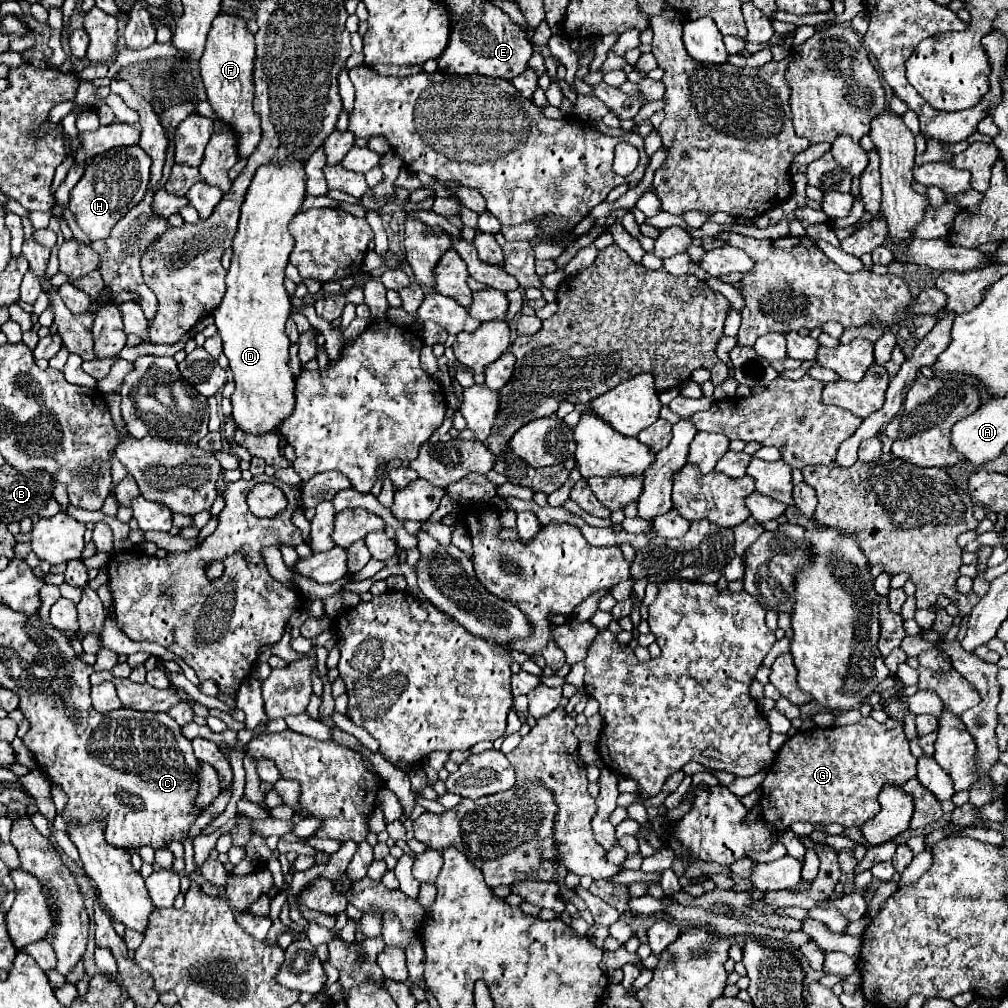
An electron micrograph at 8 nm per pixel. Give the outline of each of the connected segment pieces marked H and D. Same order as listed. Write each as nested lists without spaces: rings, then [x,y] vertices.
[[[139,145],[109,149],[107,153],[97,155],[93,163],[85,167],[83,177],[71,189],[69,211],[75,215],[77,225],[87,233],[91,241],[105,239],[111,227],[143,199],[149,181],[149,167],[151,157],[147,157]]]
[[[287,161],[283,167],[275,163],[259,167],[241,205],[231,267],[227,271],[227,293],[213,313],[223,339],[223,353],[229,359],[237,385],[231,397],[233,419],[239,429],[253,435],[277,431],[295,405],[295,381],[287,367],[289,339],[285,335],[291,301],[283,281],[293,249],[287,225],[299,213],[303,199],[305,173],[301,163]]]

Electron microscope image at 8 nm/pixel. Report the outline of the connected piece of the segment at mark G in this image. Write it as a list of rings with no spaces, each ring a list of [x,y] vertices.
[[[865,717],[859,723],[845,727],[829,727],[829,729],[807,729],[799,731],[795,737],[789,737],[785,745],[775,755],[775,761],[765,775],[763,795],[761,795],[761,811],[763,819],[773,825],[779,833],[785,831],[793,821],[809,821],[809,823],[841,823],[845,827],[861,827],[865,821],[879,813],[877,795],[885,783],[901,785],[907,779],[915,777],[917,759],[911,755],[909,739],[905,737],[903,721],[887,719],[887,723],[877,723],[873,717]]]

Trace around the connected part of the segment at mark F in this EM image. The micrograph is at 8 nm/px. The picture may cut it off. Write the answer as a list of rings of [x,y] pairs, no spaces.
[[[217,15],[205,45],[205,53],[199,61],[201,77],[207,91],[207,101],[213,107],[219,121],[231,127],[237,135],[237,153],[239,159],[247,159],[261,141],[259,115],[253,109],[253,59],[255,59],[255,41],[245,27],[245,19],[235,15]]]

